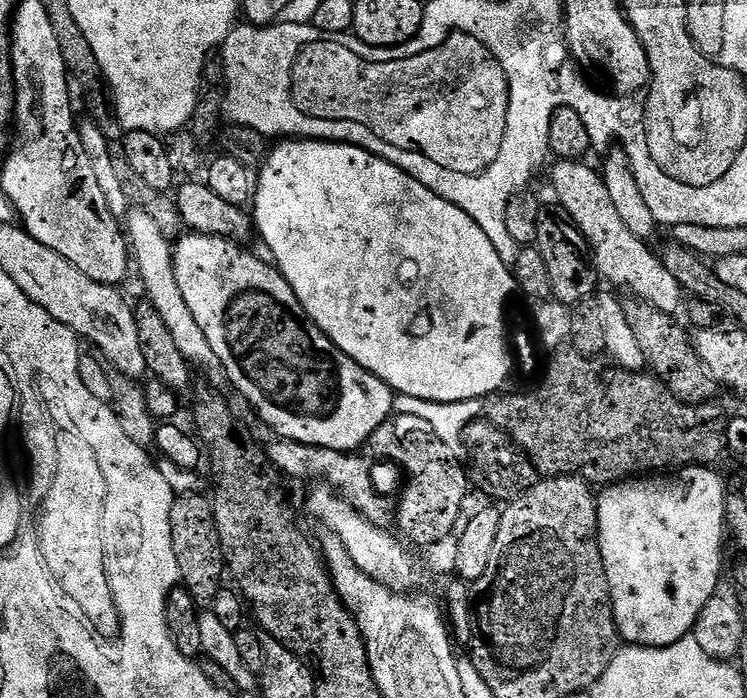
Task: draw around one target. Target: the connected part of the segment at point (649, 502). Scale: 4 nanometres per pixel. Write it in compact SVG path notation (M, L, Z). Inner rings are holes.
M693 466L673 471L671 474L648 474L643 478L629 478L619 484L607 485L599 493L596 502L596 530L600 541L600 553L604 559L604 573L608 579L608 589L612 595L612 609L616 619L616 628L620 632L621 641L641 648L665 648L678 642L683 636L695 629L698 614L702 614L702 606L717 595L720 584L720 571L724 568L724 544L726 548L726 529L724 527L724 497L726 487L720 476L708 466Z

